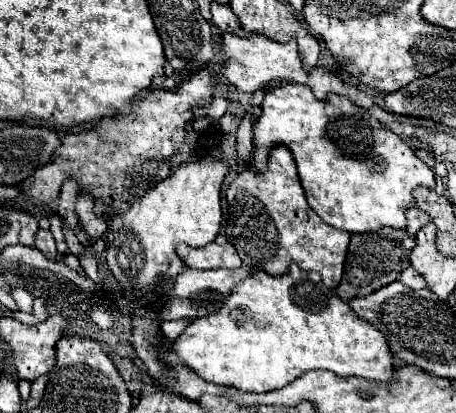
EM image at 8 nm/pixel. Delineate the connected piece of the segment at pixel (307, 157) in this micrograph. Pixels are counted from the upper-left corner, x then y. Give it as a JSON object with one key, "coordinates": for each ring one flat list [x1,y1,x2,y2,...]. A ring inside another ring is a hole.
{"coordinates":[[287,83,283,87,273,87,271,91,267,91,263,101,263,115,253,127,253,161,263,167,271,147,279,143,287,145,295,157,309,207,335,229,343,229,349,233,367,233,381,227,405,229,405,211,415,205,415,199,411,195,413,189,419,185,435,189,435,173,413,153,413,149,401,137,397,137,389,127,371,119,367,113,337,117,339,103,341,99,321,101,307,85,299,83]]}

